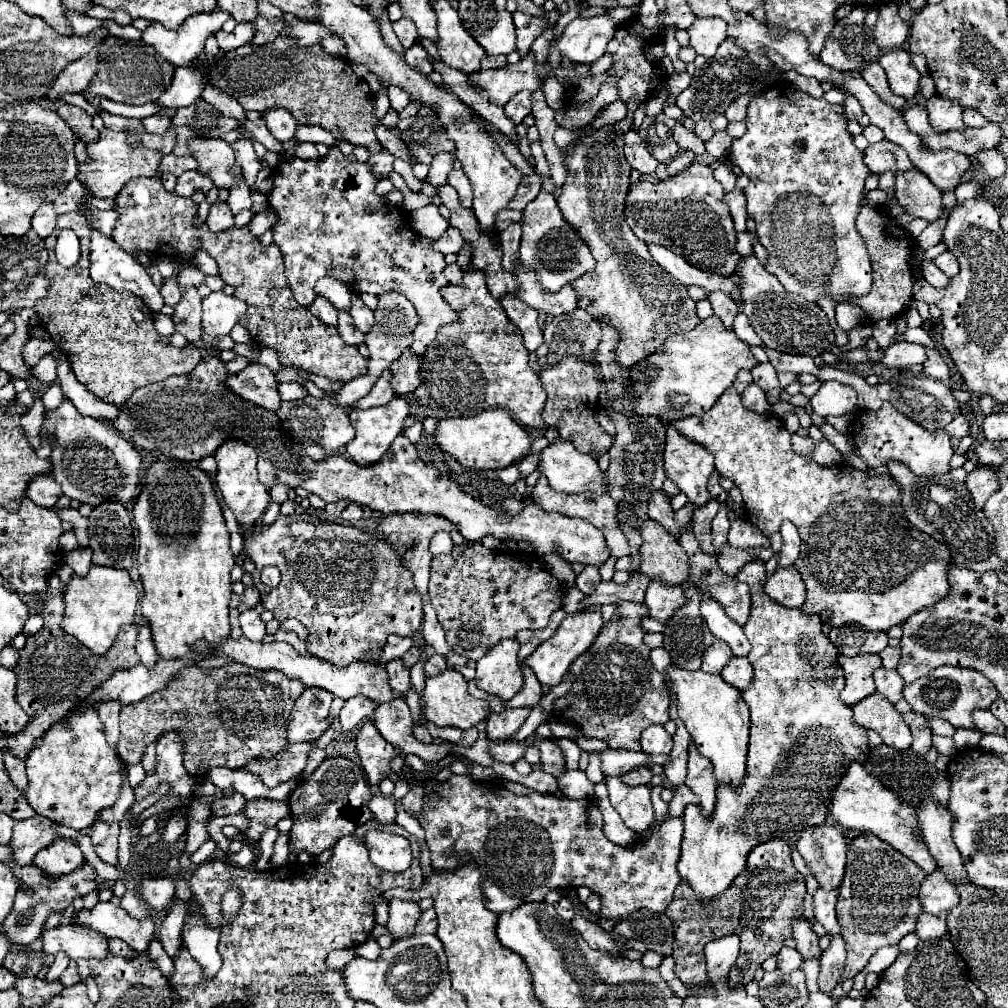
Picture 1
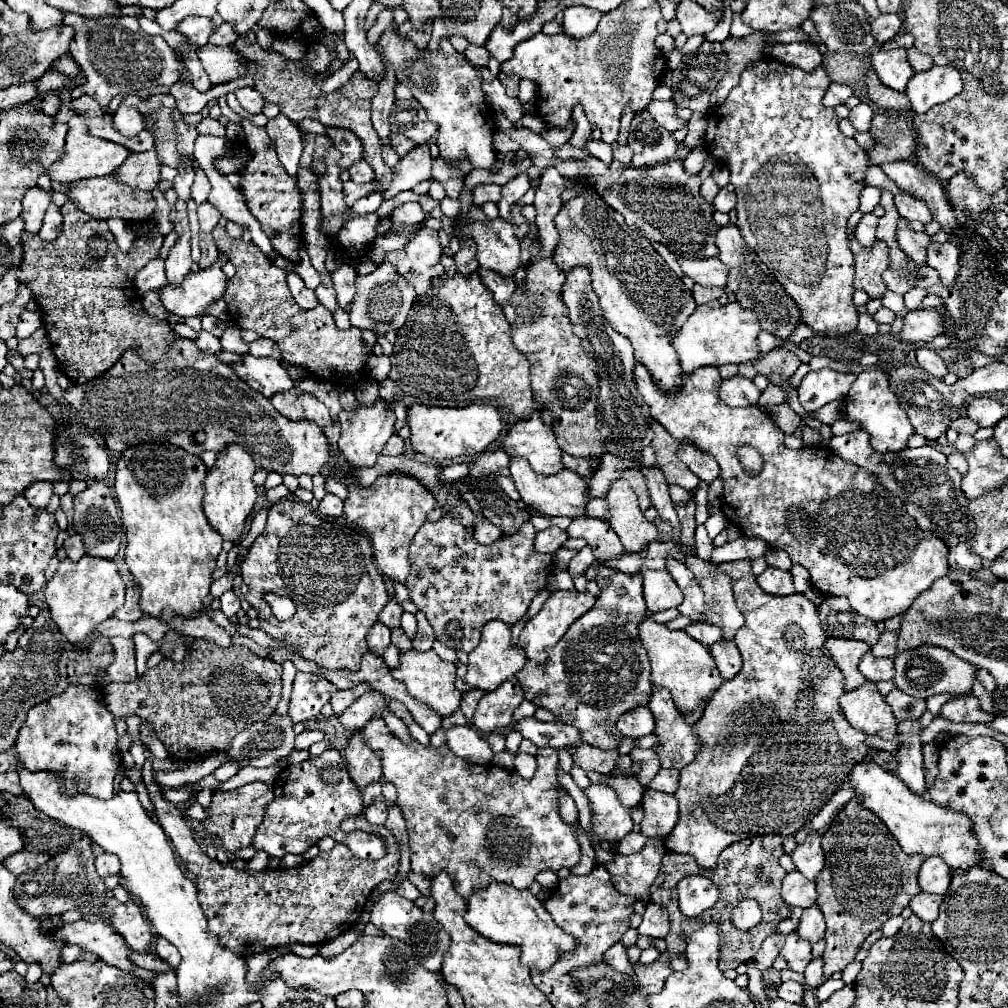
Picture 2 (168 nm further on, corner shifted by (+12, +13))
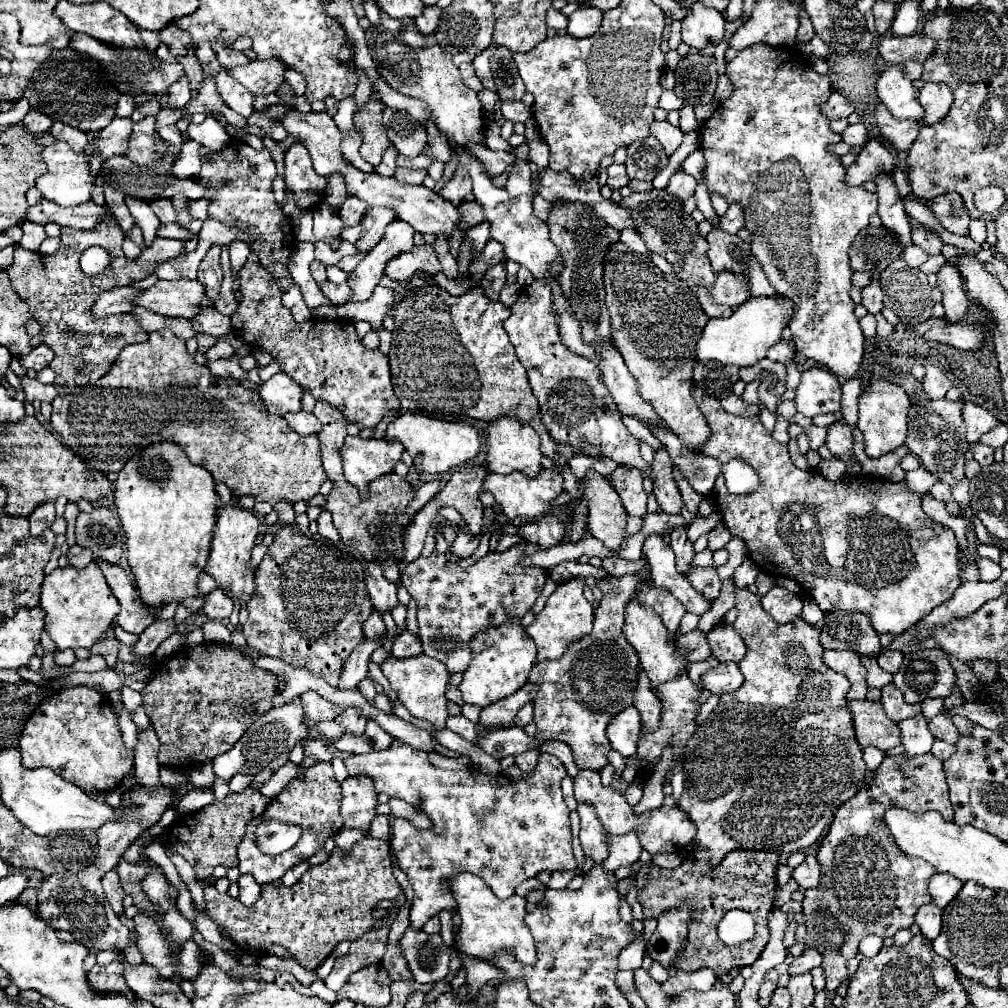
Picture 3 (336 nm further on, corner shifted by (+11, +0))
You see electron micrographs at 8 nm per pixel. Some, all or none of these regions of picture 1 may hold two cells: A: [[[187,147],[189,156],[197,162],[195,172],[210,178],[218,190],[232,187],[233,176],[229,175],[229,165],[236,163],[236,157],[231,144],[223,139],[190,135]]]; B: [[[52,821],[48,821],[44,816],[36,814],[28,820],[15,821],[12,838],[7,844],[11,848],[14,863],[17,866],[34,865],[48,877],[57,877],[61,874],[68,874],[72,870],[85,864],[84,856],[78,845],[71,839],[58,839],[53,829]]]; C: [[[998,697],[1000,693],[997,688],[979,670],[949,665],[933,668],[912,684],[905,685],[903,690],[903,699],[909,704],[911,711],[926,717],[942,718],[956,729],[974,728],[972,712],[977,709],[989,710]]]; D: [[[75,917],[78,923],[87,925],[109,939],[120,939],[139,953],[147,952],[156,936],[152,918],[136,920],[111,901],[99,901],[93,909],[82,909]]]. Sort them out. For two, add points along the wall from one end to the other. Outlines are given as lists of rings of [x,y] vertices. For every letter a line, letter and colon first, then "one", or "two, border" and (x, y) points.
A: one
B: two, border (57, 838), (35, 855), (32, 860), (33, 864)
C: one
D: one

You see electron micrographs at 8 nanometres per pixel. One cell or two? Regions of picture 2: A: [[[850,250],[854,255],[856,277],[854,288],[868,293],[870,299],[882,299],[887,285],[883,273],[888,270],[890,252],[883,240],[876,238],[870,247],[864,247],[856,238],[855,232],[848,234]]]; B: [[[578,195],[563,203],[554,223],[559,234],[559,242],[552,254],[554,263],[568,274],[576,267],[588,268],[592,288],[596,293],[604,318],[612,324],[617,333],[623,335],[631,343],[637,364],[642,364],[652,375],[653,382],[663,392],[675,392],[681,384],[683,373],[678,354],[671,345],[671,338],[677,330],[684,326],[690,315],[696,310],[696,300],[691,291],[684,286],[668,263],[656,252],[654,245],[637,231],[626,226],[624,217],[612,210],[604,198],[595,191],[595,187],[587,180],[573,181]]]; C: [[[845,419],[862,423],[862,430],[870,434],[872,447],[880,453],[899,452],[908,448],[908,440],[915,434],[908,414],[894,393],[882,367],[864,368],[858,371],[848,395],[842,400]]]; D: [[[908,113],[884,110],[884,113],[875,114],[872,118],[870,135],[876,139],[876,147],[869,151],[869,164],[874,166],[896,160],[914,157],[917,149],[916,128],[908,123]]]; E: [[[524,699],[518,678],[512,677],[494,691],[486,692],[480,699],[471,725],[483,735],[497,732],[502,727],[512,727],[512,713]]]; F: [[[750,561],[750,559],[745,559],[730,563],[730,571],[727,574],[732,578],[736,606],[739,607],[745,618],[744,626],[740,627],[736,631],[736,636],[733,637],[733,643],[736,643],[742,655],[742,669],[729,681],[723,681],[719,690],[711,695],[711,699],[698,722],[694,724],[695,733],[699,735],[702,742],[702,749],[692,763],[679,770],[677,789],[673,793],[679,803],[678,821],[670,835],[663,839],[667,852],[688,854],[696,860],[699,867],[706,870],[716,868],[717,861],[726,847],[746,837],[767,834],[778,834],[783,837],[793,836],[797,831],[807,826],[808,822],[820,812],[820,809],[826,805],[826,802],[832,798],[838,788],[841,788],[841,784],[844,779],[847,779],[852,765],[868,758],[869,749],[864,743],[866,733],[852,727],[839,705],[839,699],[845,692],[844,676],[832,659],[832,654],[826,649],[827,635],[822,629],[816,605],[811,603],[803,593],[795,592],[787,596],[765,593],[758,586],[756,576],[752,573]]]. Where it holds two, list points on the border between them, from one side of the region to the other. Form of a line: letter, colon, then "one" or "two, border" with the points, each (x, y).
A: one
B: one
C: one
D: one
E: one
F: one

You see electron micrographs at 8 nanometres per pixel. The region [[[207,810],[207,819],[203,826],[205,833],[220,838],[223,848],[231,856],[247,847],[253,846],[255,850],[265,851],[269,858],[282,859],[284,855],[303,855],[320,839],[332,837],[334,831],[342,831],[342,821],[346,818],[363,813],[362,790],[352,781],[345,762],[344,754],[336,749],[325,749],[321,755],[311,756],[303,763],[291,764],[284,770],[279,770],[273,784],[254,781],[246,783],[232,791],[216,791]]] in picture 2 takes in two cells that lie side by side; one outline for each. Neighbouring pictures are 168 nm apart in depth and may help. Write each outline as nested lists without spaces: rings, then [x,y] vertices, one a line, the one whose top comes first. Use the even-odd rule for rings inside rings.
[[[325,749],[321,755],[311,756],[303,763],[291,764],[284,770],[279,770],[273,781],[273,801],[266,808],[264,820],[252,838],[255,850],[265,851],[269,858],[282,859],[284,855],[303,855],[313,845],[316,846],[320,839],[332,837],[334,831],[342,831],[342,821],[346,818],[363,813],[362,790],[352,781],[345,762],[344,754],[336,749]]]
[[[254,781],[232,791],[216,791],[213,794],[206,809],[208,817],[202,822],[205,833],[220,838],[223,848],[233,856],[236,851],[252,846],[252,838],[257,827],[260,827],[266,808],[273,801],[273,786],[262,781]]]

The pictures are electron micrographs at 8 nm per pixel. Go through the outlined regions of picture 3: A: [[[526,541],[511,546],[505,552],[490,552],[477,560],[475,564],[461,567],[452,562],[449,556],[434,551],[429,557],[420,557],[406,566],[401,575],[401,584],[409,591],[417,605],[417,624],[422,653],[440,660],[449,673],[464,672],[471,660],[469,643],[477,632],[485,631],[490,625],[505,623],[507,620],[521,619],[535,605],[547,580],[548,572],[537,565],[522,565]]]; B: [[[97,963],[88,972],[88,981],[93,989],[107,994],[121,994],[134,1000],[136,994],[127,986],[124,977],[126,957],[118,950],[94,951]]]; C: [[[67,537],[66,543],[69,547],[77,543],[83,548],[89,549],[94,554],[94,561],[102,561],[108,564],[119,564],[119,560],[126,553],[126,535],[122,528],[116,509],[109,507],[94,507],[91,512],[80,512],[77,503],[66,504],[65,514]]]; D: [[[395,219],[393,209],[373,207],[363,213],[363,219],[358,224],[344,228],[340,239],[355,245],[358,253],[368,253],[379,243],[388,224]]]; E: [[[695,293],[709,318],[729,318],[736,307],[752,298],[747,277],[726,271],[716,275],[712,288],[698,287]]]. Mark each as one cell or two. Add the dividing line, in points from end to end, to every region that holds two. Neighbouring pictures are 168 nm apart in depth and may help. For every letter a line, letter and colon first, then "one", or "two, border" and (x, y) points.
A: one
B: two, border (124, 962), (118, 958), (106, 964), (96, 964)
C: two, border (80, 513), (76, 516), (74, 526), (76, 542)
D: two, border (362, 219), (360, 222), (360, 234), (353, 244)
E: two, border (708, 288), (708, 291), (716, 301), (728, 304), (734, 308)

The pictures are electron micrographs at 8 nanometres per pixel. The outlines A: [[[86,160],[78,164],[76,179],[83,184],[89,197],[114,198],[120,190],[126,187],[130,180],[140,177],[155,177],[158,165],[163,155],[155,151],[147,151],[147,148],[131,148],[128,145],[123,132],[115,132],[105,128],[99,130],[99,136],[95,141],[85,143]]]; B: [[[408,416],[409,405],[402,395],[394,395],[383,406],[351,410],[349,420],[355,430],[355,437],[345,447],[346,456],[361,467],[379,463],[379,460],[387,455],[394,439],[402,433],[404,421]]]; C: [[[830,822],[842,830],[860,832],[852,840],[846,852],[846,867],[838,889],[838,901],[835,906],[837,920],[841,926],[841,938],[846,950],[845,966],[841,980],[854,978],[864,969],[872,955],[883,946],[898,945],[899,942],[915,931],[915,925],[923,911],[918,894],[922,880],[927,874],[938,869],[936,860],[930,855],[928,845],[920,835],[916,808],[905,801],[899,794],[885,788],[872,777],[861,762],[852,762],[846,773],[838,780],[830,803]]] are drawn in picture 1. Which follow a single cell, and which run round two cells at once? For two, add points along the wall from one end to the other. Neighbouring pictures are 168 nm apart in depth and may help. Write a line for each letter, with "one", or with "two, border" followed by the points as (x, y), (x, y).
A: one
B: one
C: two, border (860, 833), (863, 831), (874, 833), (917, 863), (927, 873)

